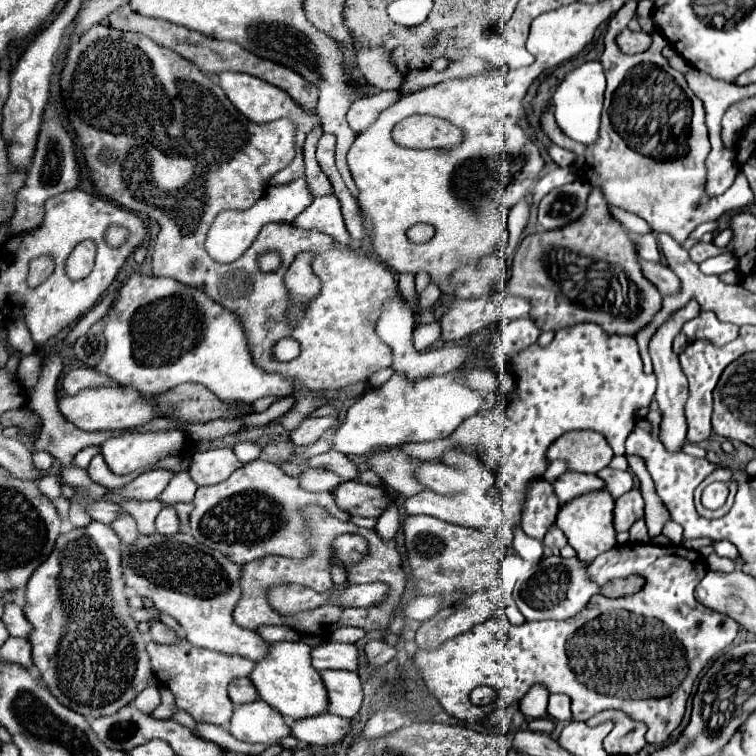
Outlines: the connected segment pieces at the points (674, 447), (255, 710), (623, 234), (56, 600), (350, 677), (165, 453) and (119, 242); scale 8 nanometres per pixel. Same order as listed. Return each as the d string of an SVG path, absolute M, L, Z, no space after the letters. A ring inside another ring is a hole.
M691 300L685 308L677 310L669 322L665 322L657 334L653 336L651 344L649 344L649 352L651 352L651 358L653 358L653 366L655 366L655 376L657 376L657 392L655 392L655 400L659 402L659 408L663 412L663 422L661 422L661 432L659 432L659 440L665 444L665 448L669 452L679 452L681 446L685 444L685 434L687 434L687 422L685 422L685 416L683 416L683 404L687 400L687 378L683 376L681 372L681 366L679 366L679 360L677 356L673 354L671 350L671 342L673 338L681 332L683 324L691 318L695 318L697 314L701 312L701 306L697 300Z
M255 700L235 708L229 722L229 732L241 742L279 746L281 740L291 734L291 728L275 708L263 700Z
M593 190L589 194L587 210L577 222L559 230L531 234L521 242L513 260L513 268L505 280L505 292L527 298L531 304L529 318L537 324L539 330L553 332L581 322L593 322L599 324L607 334L635 336L661 310L661 294L653 282L641 274L635 242L631 240L629 232L611 216L609 202L601 190ZM631 284L635 284L635 290L629 288Z
M91 522L85 528L77 528L77 530L71 530L67 534L61 534L59 540L57 540L57 544L55 544L55 548L53 548L53 552L51 552L51 556L29 578L25 592L27 592L27 596L25 596L23 612L25 612L27 620L33 624L33 632L29 636L29 642L33 646L33 662L37 666L37 670L41 672L41 680L45 682L45 686L53 692L53 696L63 706L67 706L67 708L83 714L87 720L93 720L93 718L99 718L99 716L115 714L119 708L131 704L141 690L145 690L147 686L155 684L155 674L153 674L153 668L149 664L149 654L145 650L145 640L143 640L143 634L137 628L137 622L131 616L131 608L129 608L127 594L125 594L125 582L123 582L123 574L121 574L121 540L119 540L119 536L107 524Z
M323 670L321 678L329 694L329 712L341 718L353 718L363 702L359 676L347 670Z
M177 430L157 432L157 434L153 434L153 432L147 432L147 434L129 432L129 434L111 438L105 444L101 444L101 454L103 454L103 458L105 458L105 462L107 462L107 466L109 466L109 470L113 474L127 476L127 474L133 474L133 472L149 472L149 470L155 470L155 464L159 460L181 454L185 442L187 442L185 434L183 432L177 432Z
M111 226L111 228L105 232L105 240L107 240L107 244L113 246L113 248L123 246L125 240L127 240L127 236L129 236L129 230L123 228L123 226Z

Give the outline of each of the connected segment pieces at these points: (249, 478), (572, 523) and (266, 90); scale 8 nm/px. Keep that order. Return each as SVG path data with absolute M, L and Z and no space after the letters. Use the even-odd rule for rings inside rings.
M253 460L235 470L225 482L213 486L201 486L193 498L195 510L191 512L189 532L193 538L209 548L215 548L229 556L235 564L247 564L269 554L305 558L311 554L307 544L305 520L301 516L303 506L323 506L331 516L347 522L349 514L337 508L331 492L307 492L299 486L295 476L281 470L279 464Z
M607 490L601 492L589 492L581 498L575 498L573 502L565 504L557 514L557 526L565 532L569 544L575 548L577 556L583 562L593 562L599 554L611 550L617 544L617 532L613 526L613 506L615 500Z
M203 72L203 74L207 74L207 76L213 80L213 84L221 86L223 92L227 94L227 98L231 100L231 104L233 104L241 114L245 114L251 122L257 122L257 124L261 124L261 122L271 122L271 120L277 120L277 118L281 118L281 116L287 116L287 118L291 118L291 120L295 122L295 126L297 126L297 136L295 136L295 150L297 150L297 156L295 156L295 160L293 160L285 170L277 172L277 174L271 178L269 186L279 186L279 184L287 184L287 182L291 182L291 180L303 178L303 176L305 176L305 166L303 166L303 142L305 142L307 132L313 128L313 124L319 122L319 116L307 114L307 112L305 112L297 102L293 102L287 94L281 94L281 90L279 90L277 86L273 86L273 84L269 84L269 82L265 82L265 80L257 78L257 76L239 74L239 72Z

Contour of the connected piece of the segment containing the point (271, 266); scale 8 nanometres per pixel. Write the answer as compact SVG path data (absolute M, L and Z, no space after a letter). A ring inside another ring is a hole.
M267 252L263 256L259 256L259 268L263 272L273 272L273 270L277 270L277 266L280 266L280 264L281 258L275 252Z

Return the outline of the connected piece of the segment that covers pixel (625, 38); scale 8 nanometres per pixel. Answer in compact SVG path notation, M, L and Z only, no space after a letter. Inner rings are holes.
M625 28L619 36L617 36L617 44L625 54L637 54L637 52L645 52L651 46L651 34L639 30L639 32L631 32L629 28Z

